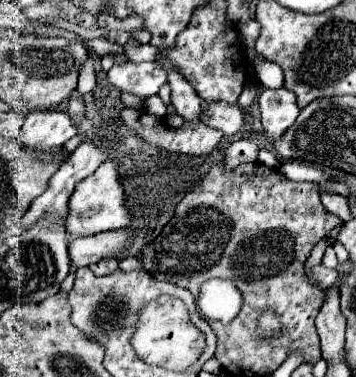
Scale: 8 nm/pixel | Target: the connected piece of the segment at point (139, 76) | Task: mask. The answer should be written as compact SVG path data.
M124 63L114 65L108 71L108 81L126 93L132 93L140 99L148 99L158 93L158 89L166 83L166 73L156 63Z

